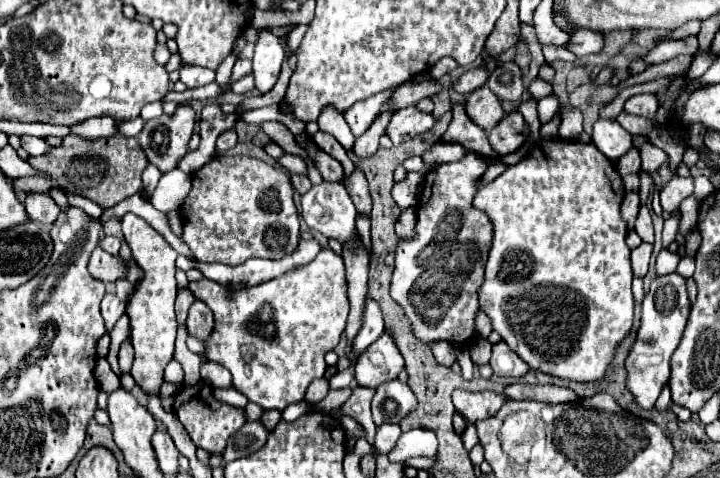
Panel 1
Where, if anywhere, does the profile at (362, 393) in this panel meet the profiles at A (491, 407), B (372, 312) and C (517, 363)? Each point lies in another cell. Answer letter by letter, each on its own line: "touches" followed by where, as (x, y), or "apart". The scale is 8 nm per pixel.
A: apart
B: apart
C: apart

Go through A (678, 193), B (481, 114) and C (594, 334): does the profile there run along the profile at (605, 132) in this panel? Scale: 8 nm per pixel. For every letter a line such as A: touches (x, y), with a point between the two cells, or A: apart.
A: apart
B: apart
C: touches (601, 151)

